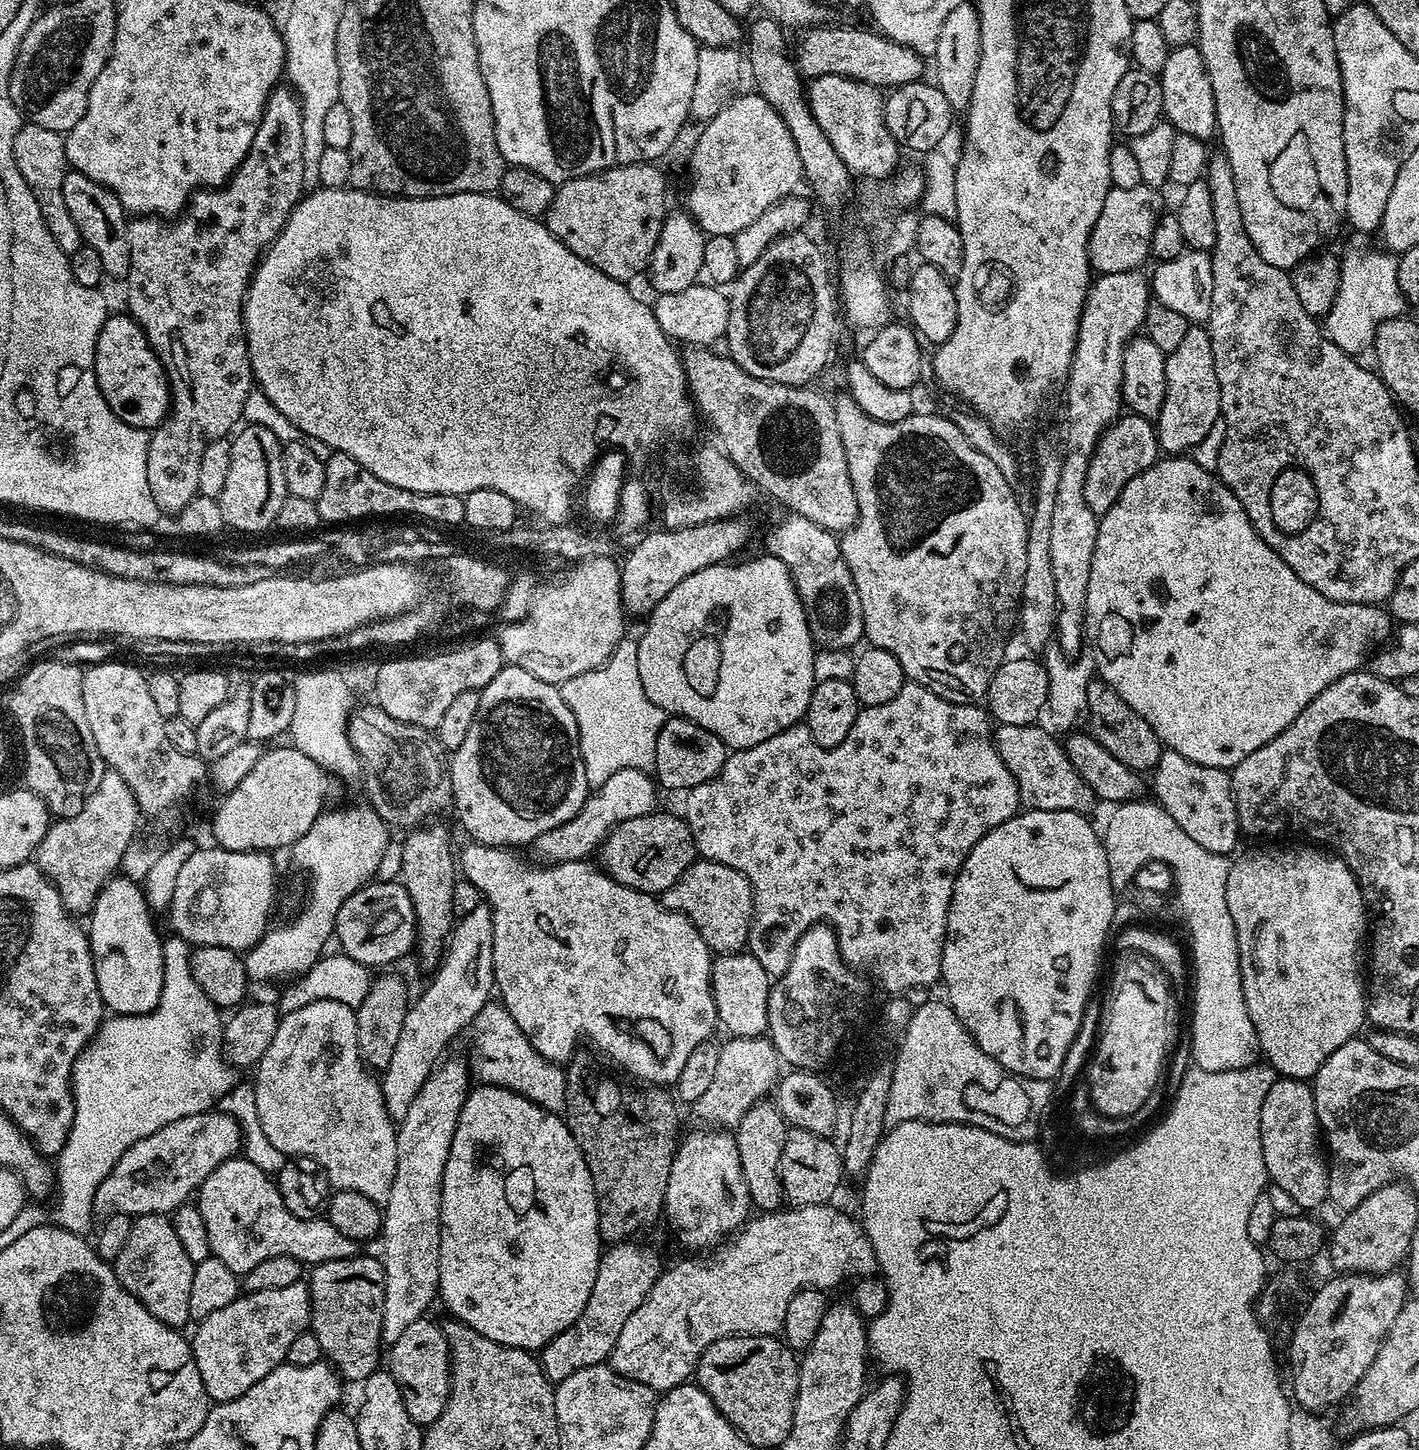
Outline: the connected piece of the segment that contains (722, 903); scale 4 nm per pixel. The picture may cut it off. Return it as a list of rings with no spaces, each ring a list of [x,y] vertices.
[[[698,858],[689,866],[686,874],[682,874],[678,882],[674,882],[674,886],[670,886],[662,893],[662,902],[670,910],[681,912],[683,916],[690,918],[698,934],[702,934],[702,942],[706,942],[706,946],[712,949],[713,953],[727,954],[747,949],[752,925],[752,887],[748,879],[738,870],[730,866],[722,866],[722,862]]]

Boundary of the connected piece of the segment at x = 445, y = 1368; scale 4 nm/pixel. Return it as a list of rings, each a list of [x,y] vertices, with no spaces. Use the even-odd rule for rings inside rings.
[[[421,1318],[412,1325],[394,1342],[386,1352],[386,1368],[392,1373],[394,1382],[402,1390],[402,1402],[406,1402],[406,1411],[415,1424],[427,1426],[436,1421],[442,1414],[442,1410],[448,1401],[450,1386],[452,1385],[452,1355],[446,1342],[446,1334],[439,1323]]]

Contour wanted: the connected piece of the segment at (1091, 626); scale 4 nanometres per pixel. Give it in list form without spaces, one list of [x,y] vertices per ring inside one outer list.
[[[1172,454],[1167,458],[1157,459],[1156,463],[1148,467],[1145,472],[1130,478],[1130,482],[1126,482],[1122,494],[1118,494],[1118,502],[1114,502],[1114,506],[1107,516],[1099,521],[1099,525],[1100,533],[1094,546],[1094,562],[1090,562],[1090,590],[1086,590],[1086,606],[1084,607],[1086,644],[1096,659],[1096,671],[1099,679],[1105,680],[1116,691],[1118,698],[1122,698],[1122,702],[1126,702],[1126,706],[1130,706],[1130,710],[1134,710],[1134,714],[1138,714],[1142,718],[1146,718],[1146,722],[1150,722],[1150,730],[1154,730],[1154,734],[1158,734],[1161,744],[1167,751],[1182,754],[1182,758],[1190,758],[1190,762],[1198,762],[1202,766],[1214,766],[1225,770],[1235,768],[1238,762],[1242,762],[1242,758],[1254,754],[1254,750],[1266,746],[1278,734],[1282,734],[1282,730],[1286,730],[1286,726],[1290,726],[1290,722],[1294,722],[1294,718],[1298,718],[1298,714],[1302,714],[1302,710],[1306,710],[1306,706],[1310,706],[1310,702],[1314,702],[1314,698],[1318,698],[1318,694],[1322,694],[1322,690],[1326,690],[1326,686],[1330,686],[1335,680],[1346,674],[1361,671],[1370,656],[1368,647],[1388,628],[1390,616],[1383,607],[1375,604],[1334,602],[1330,598],[1318,594],[1318,590],[1314,590],[1314,586],[1306,586],[1306,582],[1302,582],[1302,578],[1298,578],[1298,574],[1294,574],[1294,570],[1290,570],[1290,566],[1286,566],[1286,562],[1282,562],[1280,555],[1261,538],[1258,530],[1254,530],[1246,510],[1242,510],[1242,502],[1238,502],[1238,498],[1234,498],[1234,494],[1222,483],[1219,475],[1207,472],[1205,468],[1198,466],[1198,462],[1194,458],[1189,458],[1187,455]]]

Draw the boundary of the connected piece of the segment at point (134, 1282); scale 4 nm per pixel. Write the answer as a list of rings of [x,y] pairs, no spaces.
[[[146,1214],[135,1217],[130,1230],[130,1238],[126,1238],[126,1246],[122,1246],[118,1258],[114,1261],[114,1267],[118,1282],[126,1291],[134,1294],[134,1298],[138,1298],[138,1302],[142,1302],[142,1306],[146,1306],[146,1310],[154,1314],[154,1318],[158,1318],[166,1326],[177,1330],[183,1329],[185,1327],[183,1324],[192,1320],[190,1285],[194,1282],[196,1265],[190,1262],[190,1257],[186,1255],[182,1242],[178,1242],[178,1234],[174,1234],[174,1226],[167,1215]]]

